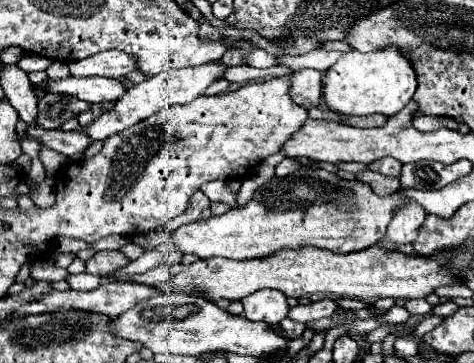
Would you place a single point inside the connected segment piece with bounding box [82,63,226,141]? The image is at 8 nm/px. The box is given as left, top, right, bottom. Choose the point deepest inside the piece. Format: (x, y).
(174, 86)

